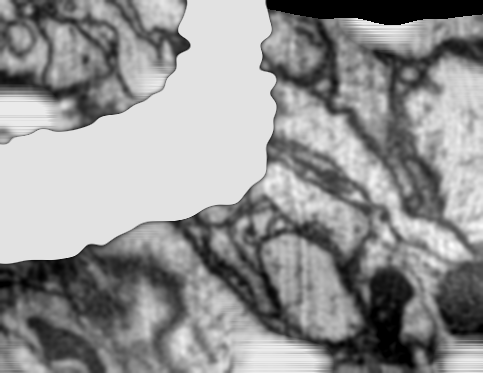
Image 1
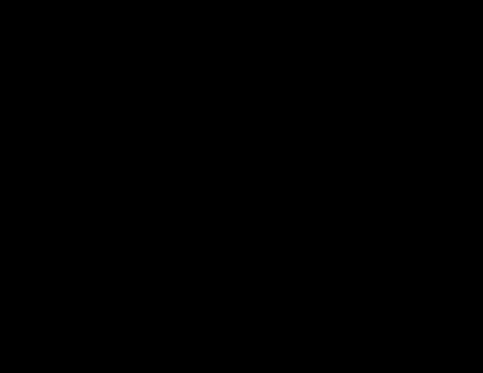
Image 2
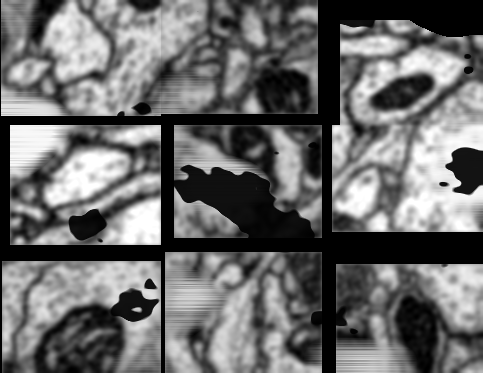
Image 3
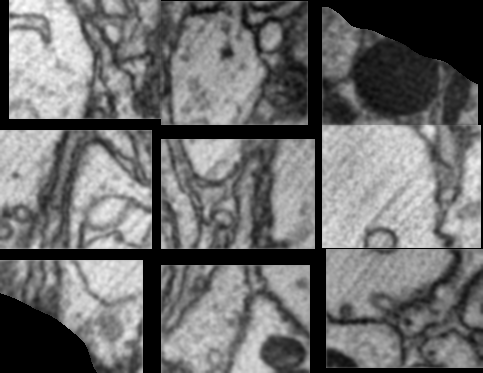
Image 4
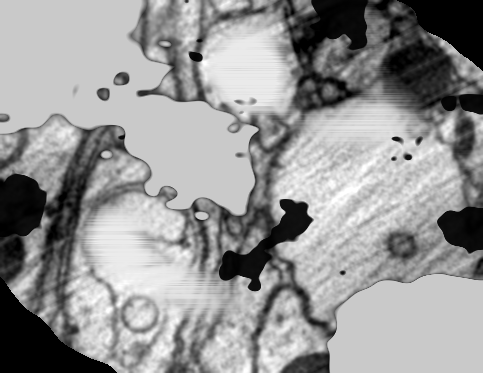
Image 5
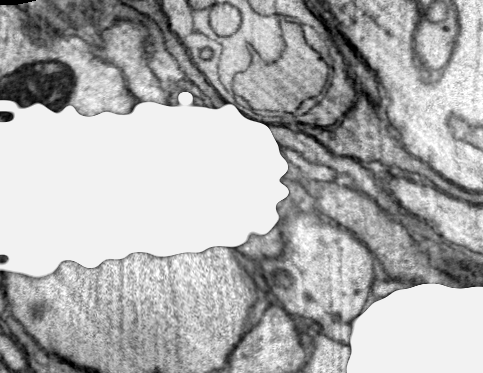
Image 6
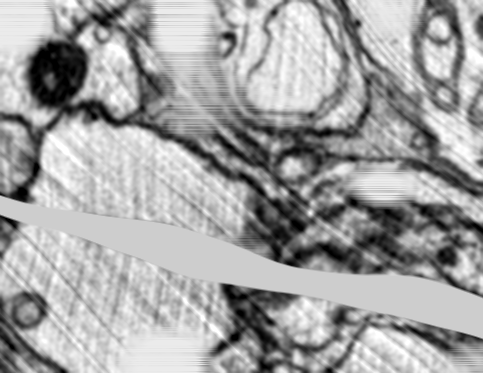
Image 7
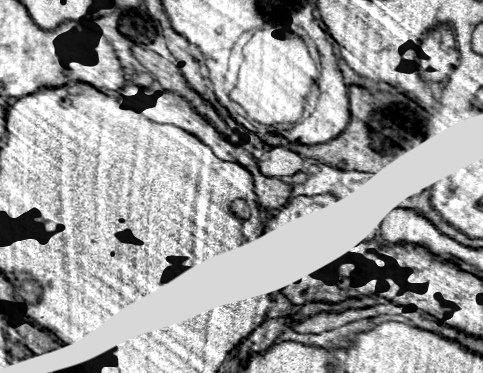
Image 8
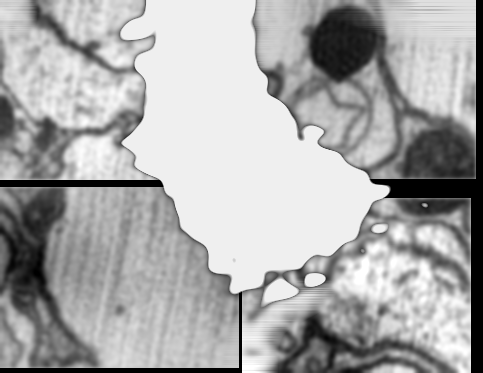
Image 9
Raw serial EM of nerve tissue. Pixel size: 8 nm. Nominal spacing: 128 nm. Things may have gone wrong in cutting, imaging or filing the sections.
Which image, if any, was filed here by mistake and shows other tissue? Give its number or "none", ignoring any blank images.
3

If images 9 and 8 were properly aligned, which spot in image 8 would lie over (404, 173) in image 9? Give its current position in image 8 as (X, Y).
(356, 143)

